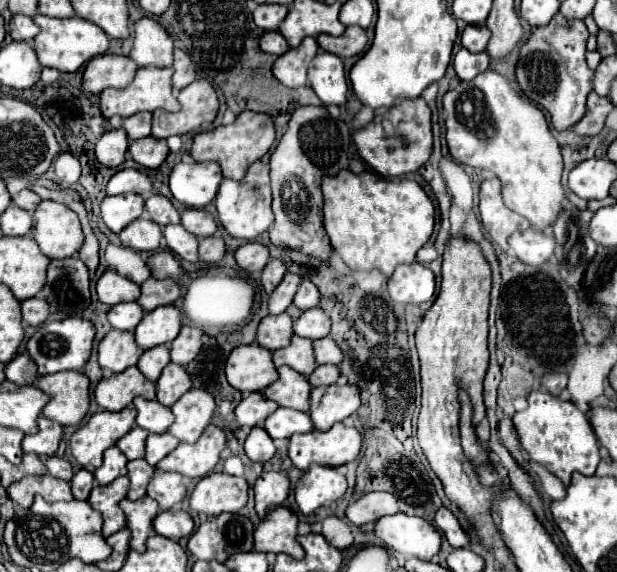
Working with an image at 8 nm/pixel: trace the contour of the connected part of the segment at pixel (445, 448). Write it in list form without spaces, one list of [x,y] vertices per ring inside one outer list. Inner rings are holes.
[[[451,236],[443,252],[443,282],[433,306],[423,314],[423,320],[415,332],[417,352],[421,360],[421,412],[417,438],[419,444],[443,482],[443,488],[451,502],[455,502],[467,518],[475,524],[485,546],[493,550],[493,544],[503,546],[497,528],[491,520],[491,506],[497,496],[497,488],[481,486],[471,462],[465,458],[459,440],[459,398],[457,390],[465,388],[471,396],[475,414],[473,420],[479,424],[485,418],[483,404],[483,376],[489,364],[487,350],[487,310],[491,292],[491,268],[485,260],[481,246],[465,236]]]

